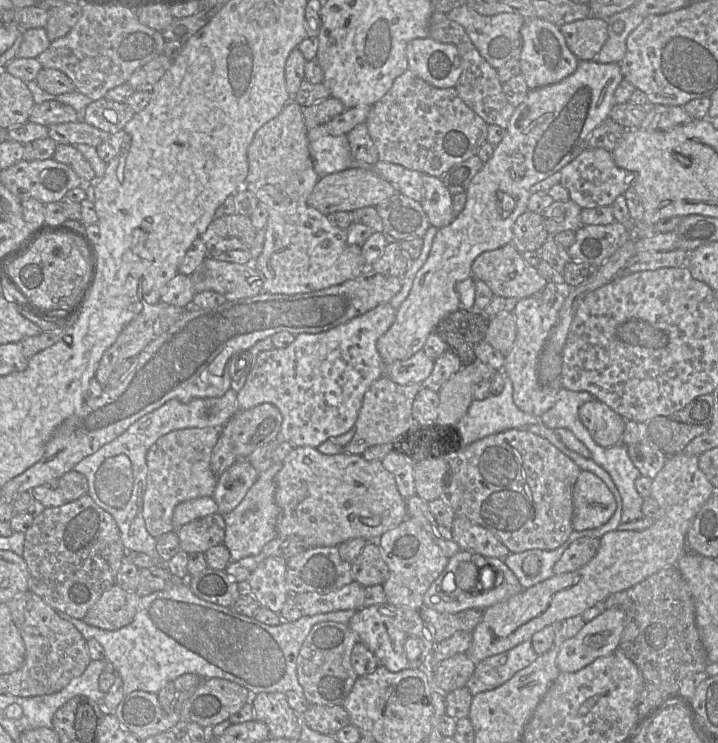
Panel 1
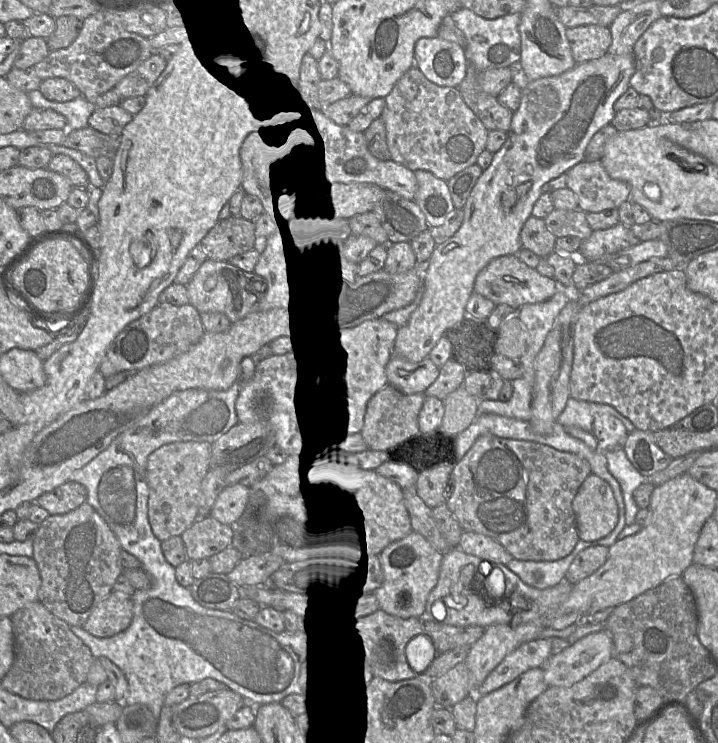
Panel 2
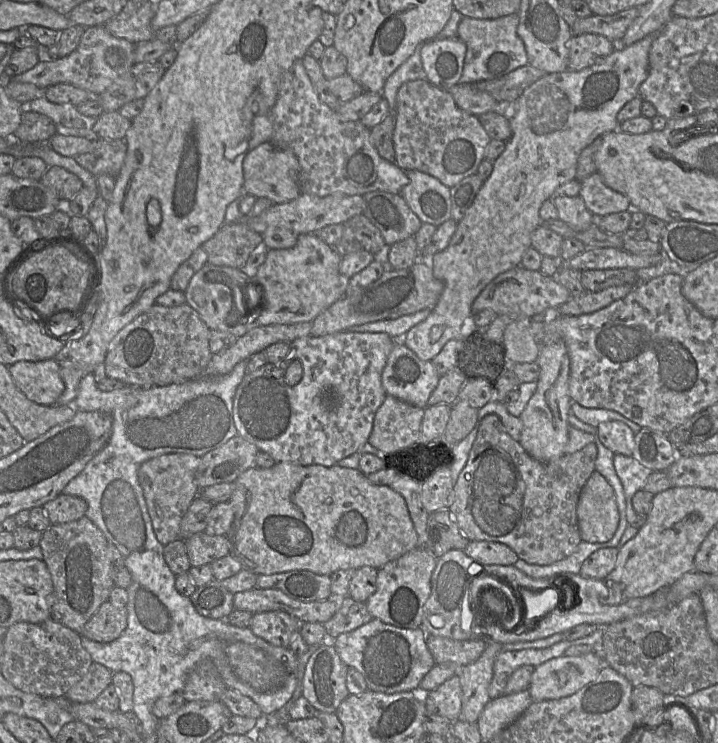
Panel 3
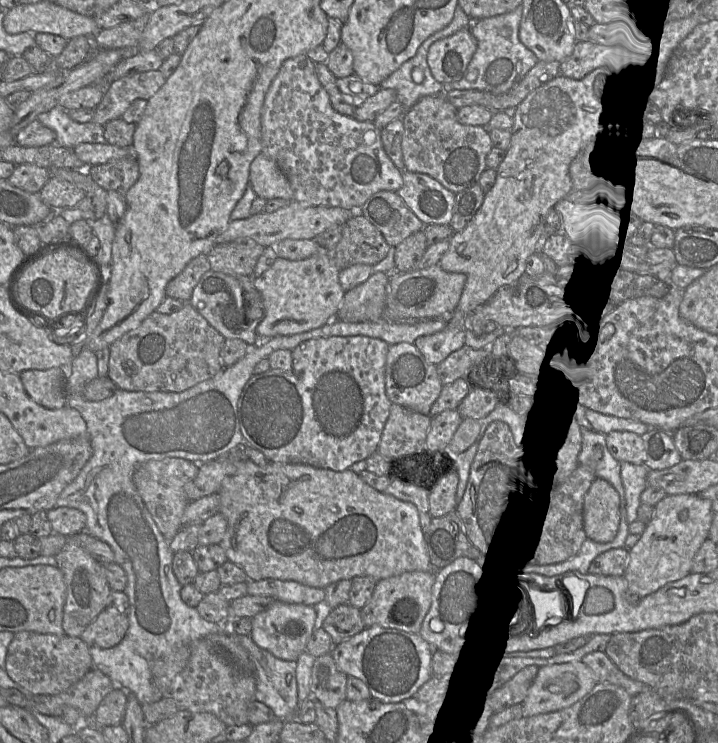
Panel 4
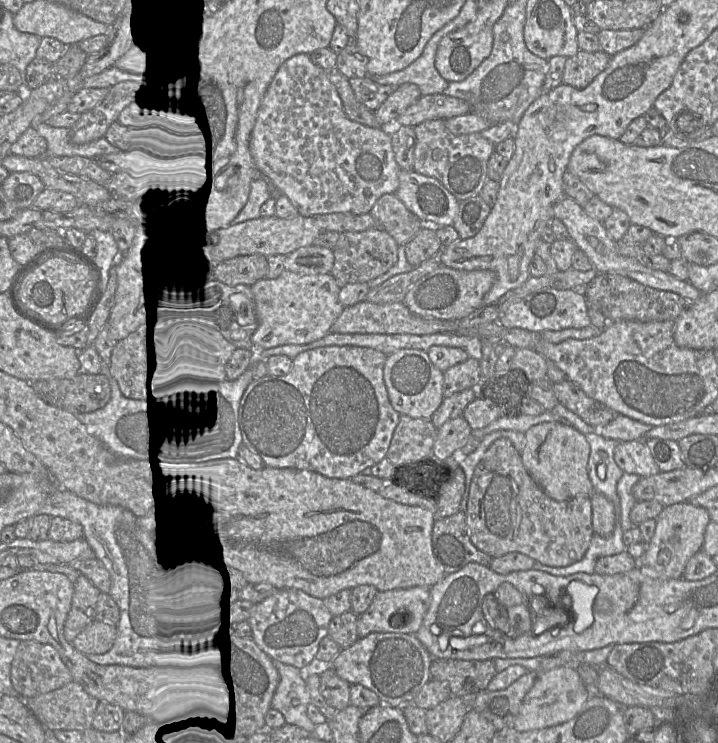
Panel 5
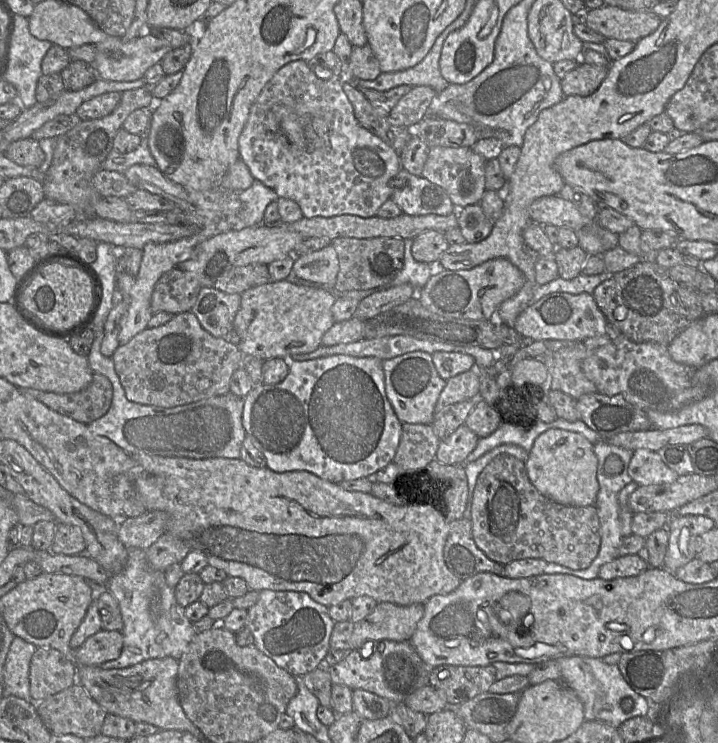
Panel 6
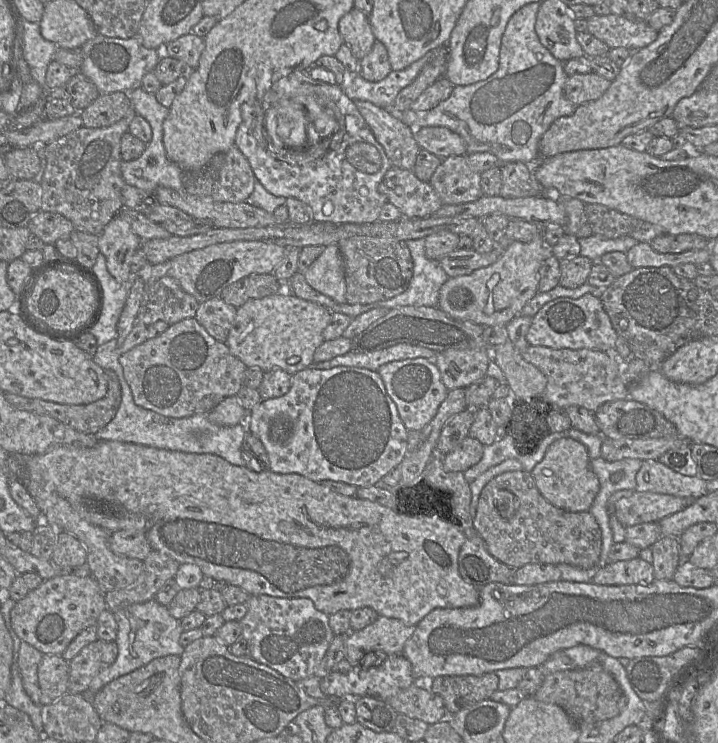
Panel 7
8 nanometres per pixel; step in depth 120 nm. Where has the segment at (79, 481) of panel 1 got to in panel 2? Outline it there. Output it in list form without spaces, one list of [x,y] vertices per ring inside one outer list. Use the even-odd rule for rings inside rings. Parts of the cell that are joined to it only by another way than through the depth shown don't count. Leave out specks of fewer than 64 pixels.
[[[69,480],[54,490],[42,494],[36,503],[44,508],[49,515],[62,515],[75,510],[86,500],[86,487]]]

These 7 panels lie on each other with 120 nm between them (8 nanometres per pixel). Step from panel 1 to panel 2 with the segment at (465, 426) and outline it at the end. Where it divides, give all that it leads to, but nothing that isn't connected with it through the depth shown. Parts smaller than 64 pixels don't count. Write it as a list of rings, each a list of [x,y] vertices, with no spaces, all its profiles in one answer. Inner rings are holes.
[[[522,378],[511,381],[511,384],[513,393],[510,400],[502,402],[480,399],[478,414],[495,414],[529,422],[532,411],[533,387]]]

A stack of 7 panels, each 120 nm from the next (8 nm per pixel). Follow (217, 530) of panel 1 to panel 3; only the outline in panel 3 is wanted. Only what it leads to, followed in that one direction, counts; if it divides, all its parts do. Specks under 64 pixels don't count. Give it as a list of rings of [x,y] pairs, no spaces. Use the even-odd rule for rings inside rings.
[[[204,531],[187,538],[185,546],[191,566],[210,565],[230,553],[230,544],[226,535],[211,536]]]

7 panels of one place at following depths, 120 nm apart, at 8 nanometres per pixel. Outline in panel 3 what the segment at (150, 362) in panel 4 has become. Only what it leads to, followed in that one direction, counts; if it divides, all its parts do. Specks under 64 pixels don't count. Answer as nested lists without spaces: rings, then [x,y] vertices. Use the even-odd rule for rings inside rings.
[[[187,303],[167,307],[154,304],[148,311],[124,326],[110,342],[105,356],[106,377],[120,380],[127,386],[151,388],[181,384],[204,377],[212,353],[209,347],[210,329]]]

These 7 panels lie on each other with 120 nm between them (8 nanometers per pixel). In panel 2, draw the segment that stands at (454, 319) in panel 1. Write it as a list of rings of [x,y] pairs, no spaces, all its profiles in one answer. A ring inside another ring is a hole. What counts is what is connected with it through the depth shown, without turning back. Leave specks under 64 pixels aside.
[[[467,316],[446,332],[451,343],[451,359],[460,363],[466,372],[490,372],[491,360],[496,354],[497,331],[489,327],[487,320],[472,320]]]

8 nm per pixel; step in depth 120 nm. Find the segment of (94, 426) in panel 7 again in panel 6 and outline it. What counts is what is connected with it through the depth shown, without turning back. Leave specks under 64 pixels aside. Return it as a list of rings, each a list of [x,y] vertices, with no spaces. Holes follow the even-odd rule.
[[[99,373],[93,374],[86,388],[74,393],[58,394],[32,388],[21,390],[50,409],[86,425],[104,416],[113,400],[111,381]]]

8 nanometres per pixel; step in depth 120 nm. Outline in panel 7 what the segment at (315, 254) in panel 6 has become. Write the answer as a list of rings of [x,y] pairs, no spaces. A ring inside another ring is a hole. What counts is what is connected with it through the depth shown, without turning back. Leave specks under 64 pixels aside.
[[[337,244],[324,246],[323,252],[303,274],[316,291],[338,303],[347,303],[344,260]]]

